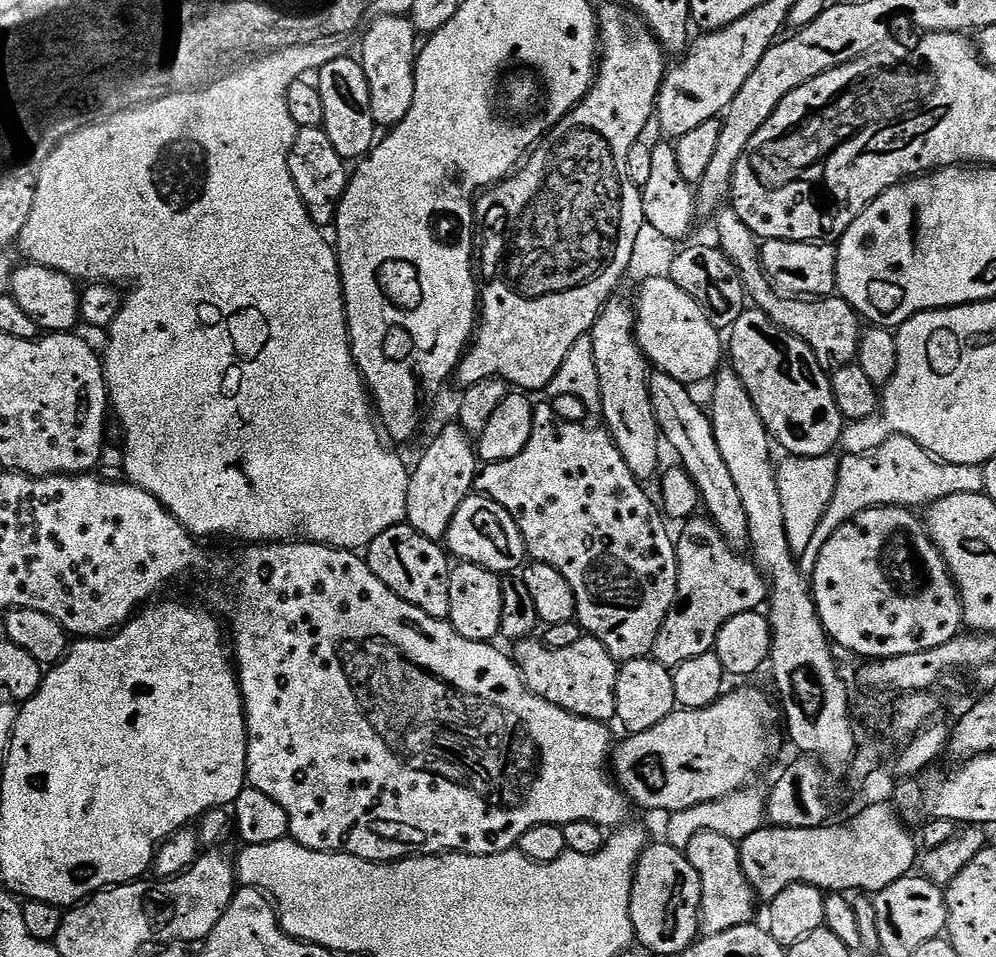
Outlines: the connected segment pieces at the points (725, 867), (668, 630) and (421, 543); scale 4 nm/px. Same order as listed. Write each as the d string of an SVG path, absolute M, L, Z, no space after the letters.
M700 833L691 839L686 855L690 866L698 870L700 879L702 898L699 935L701 937L722 934L726 930L734 930L734 926L751 924L757 919L758 897L742 870L740 845L737 841L724 838L721 834Z
M693 518L681 528L684 529L680 536L678 532L674 540L676 561L680 564L676 602L662 622L658 638L654 638L651 655L651 659L669 670L675 670L690 658L698 658L698 654L713 651L722 626L726 626L730 618L757 611L770 595L770 584L764 573L747 555L744 557L726 543L711 520Z
M405 522L390 526L390 530L382 530L382 534L378 534L378 538L368 545L366 559L372 573L394 594L398 594L398 598L410 602L410 606L418 606L418 610L430 614L430 618L448 619L450 556L437 541L418 534L418 530Z

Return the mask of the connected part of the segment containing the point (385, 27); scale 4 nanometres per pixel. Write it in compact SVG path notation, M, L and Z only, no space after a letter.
M376 16L373 21L368 29L363 29L364 41L358 59L370 88L370 114L376 127L391 130L410 114L410 106L414 106L418 33L408 16Z

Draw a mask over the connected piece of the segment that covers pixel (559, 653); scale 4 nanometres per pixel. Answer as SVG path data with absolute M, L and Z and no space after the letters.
M585 634L574 646L550 650L539 639L521 640L515 645L514 659L524 684L546 702L554 702L575 716L612 722L616 720L616 674L618 661L594 637Z

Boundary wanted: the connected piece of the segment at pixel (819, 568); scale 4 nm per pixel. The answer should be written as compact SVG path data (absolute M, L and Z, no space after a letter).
M867 508L862 514L858 514L853 520L845 522L841 528L834 530L830 542L822 546L818 562L814 566L814 574L810 578L812 597L816 599L816 609L820 615L820 621L824 631L828 633L829 640L837 649L845 648L848 652L853 652L860 658L871 658L874 660L885 660L891 656L901 656L902 654L918 654L918 650L934 650L934 646L942 646L950 642L956 636L961 635L964 623L964 604L960 600L960 592L956 589L956 584L952 580L952 575L948 573L946 562L942 554L936 549L936 544L931 536L923 519L916 517L915 511L906 508Z

